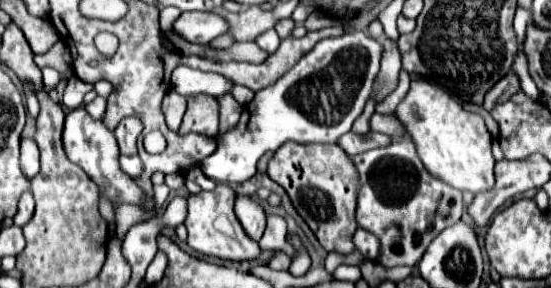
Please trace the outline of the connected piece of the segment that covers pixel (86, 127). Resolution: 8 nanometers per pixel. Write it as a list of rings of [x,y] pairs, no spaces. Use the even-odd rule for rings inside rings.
[[[75,108],[73,112],[69,112],[65,116],[65,126],[63,126],[63,148],[67,158],[81,166],[87,176],[91,180],[95,180],[95,184],[99,186],[103,198],[107,198],[111,202],[111,206],[121,206],[121,204],[133,204],[137,208],[141,208],[143,212],[151,212],[155,208],[155,198],[149,198],[131,176],[127,176],[121,168],[119,168],[119,146],[117,140],[113,136],[113,132],[101,122],[101,120],[93,120],[85,108]]]

